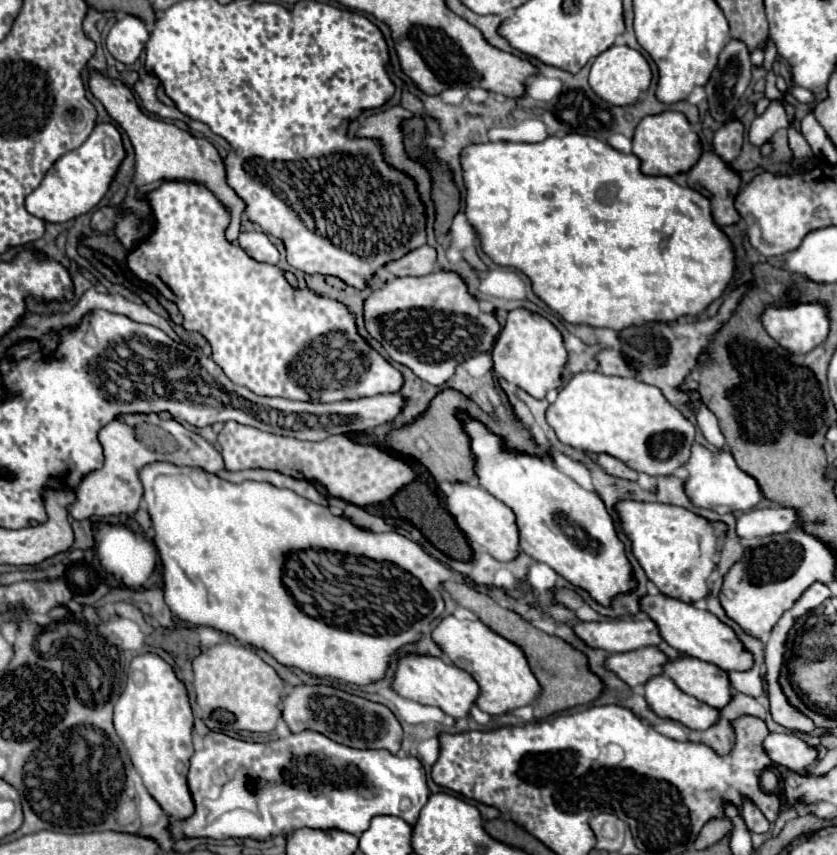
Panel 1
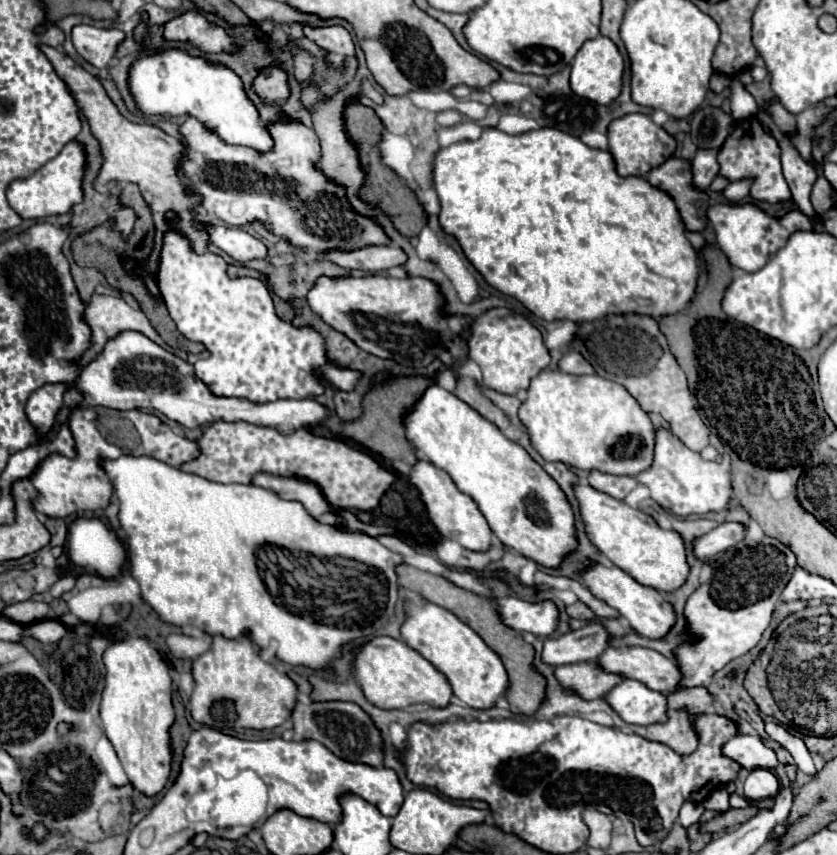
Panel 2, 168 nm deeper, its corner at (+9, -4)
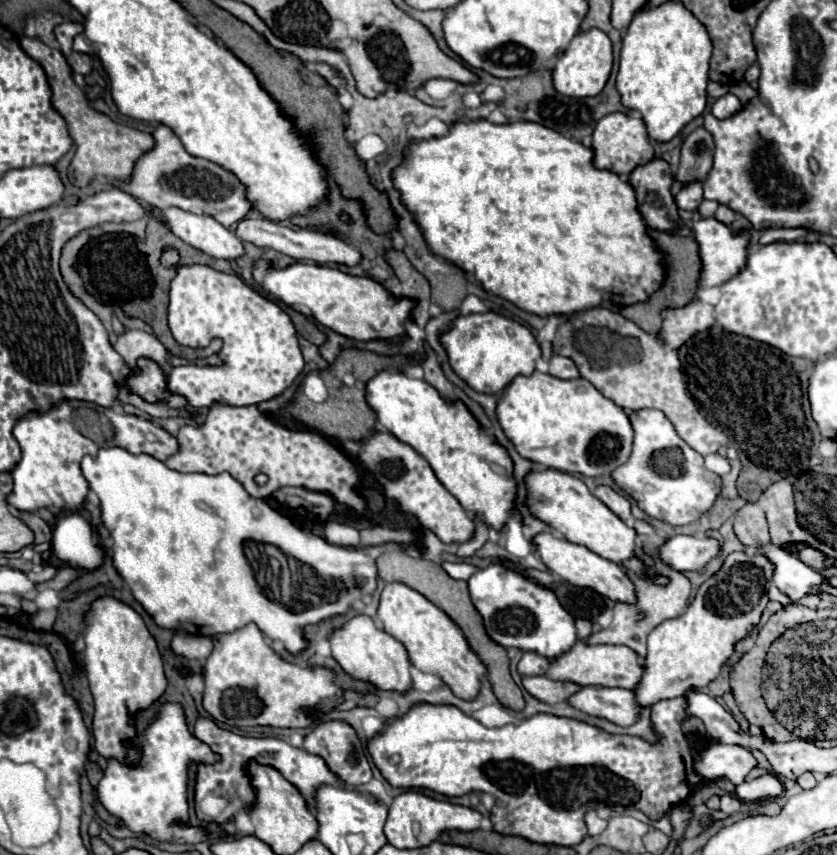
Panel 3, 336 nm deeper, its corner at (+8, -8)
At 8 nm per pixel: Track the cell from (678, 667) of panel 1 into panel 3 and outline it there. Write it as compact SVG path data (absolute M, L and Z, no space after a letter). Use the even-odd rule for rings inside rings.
M577 642L569 652L551 660L547 674L551 680L573 682L579 686L619 686L633 688L641 678L639 658L631 648L625 646L589 646L585 642Z

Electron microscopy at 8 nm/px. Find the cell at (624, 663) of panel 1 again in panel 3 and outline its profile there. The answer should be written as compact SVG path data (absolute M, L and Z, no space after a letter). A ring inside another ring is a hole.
M529 676L521 680L523 690L527 690L533 698L545 702L545 704L557 704L557 702L567 702L571 694L579 690L577 684L571 682L555 682L547 676Z

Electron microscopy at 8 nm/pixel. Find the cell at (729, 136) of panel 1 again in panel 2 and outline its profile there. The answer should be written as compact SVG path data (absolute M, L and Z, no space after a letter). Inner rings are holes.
M708 148L708 150L698 150L694 160L692 160L692 174L694 174L694 184L700 190L706 190L712 180L718 176L718 152L720 148Z

